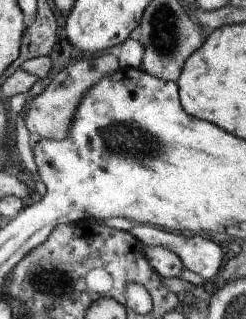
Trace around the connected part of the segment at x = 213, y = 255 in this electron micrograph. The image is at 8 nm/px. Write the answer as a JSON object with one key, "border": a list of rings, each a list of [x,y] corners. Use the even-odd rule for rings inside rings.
{"border":[[[138,225],[129,231],[138,238],[143,246],[167,247],[182,260],[185,268],[207,280],[213,279],[223,266],[225,254],[221,244],[214,238],[199,234],[190,236],[162,233],[155,225]]]}

